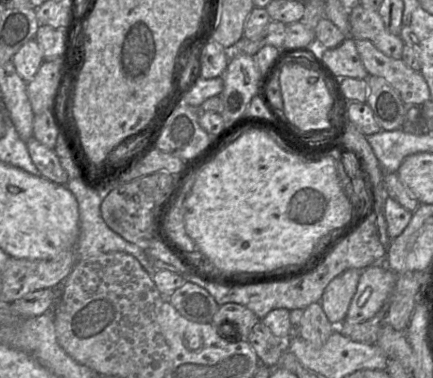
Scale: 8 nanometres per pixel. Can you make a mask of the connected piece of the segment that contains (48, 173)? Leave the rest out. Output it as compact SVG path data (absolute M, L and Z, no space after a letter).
M35 138L29 139L26 146L34 165L42 177L59 185L67 184L69 176L61 166L54 149L46 147Z

